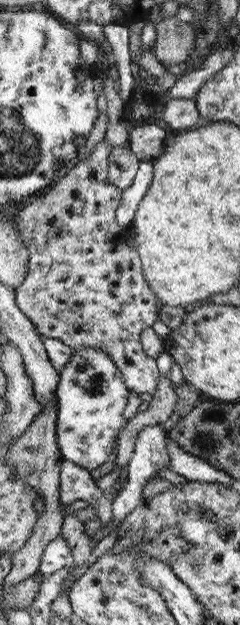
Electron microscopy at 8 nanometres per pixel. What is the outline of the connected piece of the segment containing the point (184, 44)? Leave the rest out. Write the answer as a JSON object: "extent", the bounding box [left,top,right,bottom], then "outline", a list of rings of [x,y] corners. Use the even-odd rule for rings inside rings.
{"extent":[151,17,195,69],"outline":[[[176,17],[163,18],[156,25],[157,40],[151,51],[157,59],[170,69],[189,59],[195,43],[191,23],[184,23]]]}

